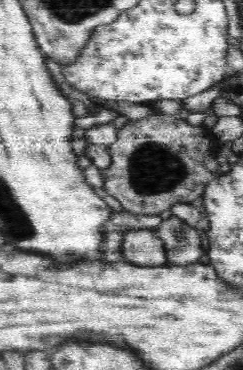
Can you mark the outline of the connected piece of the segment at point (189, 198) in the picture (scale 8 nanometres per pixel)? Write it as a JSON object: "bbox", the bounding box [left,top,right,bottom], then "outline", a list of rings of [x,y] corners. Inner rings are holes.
{"bbox":[101,114,225,215],"outline":[[[153,114],[146,118],[131,120],[122,129],[119,129],[117,133],[117,139],[115,143],[112,143],[107,147],[111,154],[111,165],[107,169],[101,171],[104,177],[104,187],[102,188],[102,194],[109,194],[113,196],[123,206],[123,210],[129,211],[133,214],[143,215],[160,215],[162,211],[166,209],[172,209],[177,203],[189,203],[197,200],[199,197],[203,197],[206,185],[209,185],[210,181],[217,179],[217,176],[222,173],[225,168],[217,163],[217,145],[211,138],[209,129],[203,125],[195,127],[195,125],[189,125],[183,117],[172,116],[167,114]]]}

